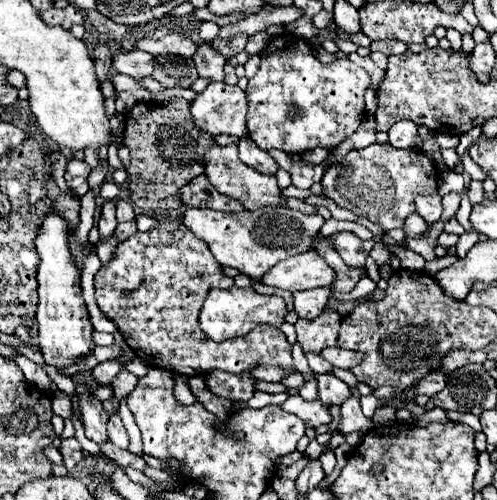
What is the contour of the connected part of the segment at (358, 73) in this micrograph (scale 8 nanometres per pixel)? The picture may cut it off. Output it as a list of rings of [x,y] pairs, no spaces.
[[[289,34],[275,36],[261,50],[261,66],[247,84],[249,112],[247,112],[247,130],[249,138],[263,150],[279,148],[287,154],[303,154],[317,146],[333,150],[341,140],[351,136],[363,120],[365,100],[363,92],[367,86],[367,72],[349,59],[338,59],[323,64],[315,58],[313,46],[305,38],[295,38]]]

